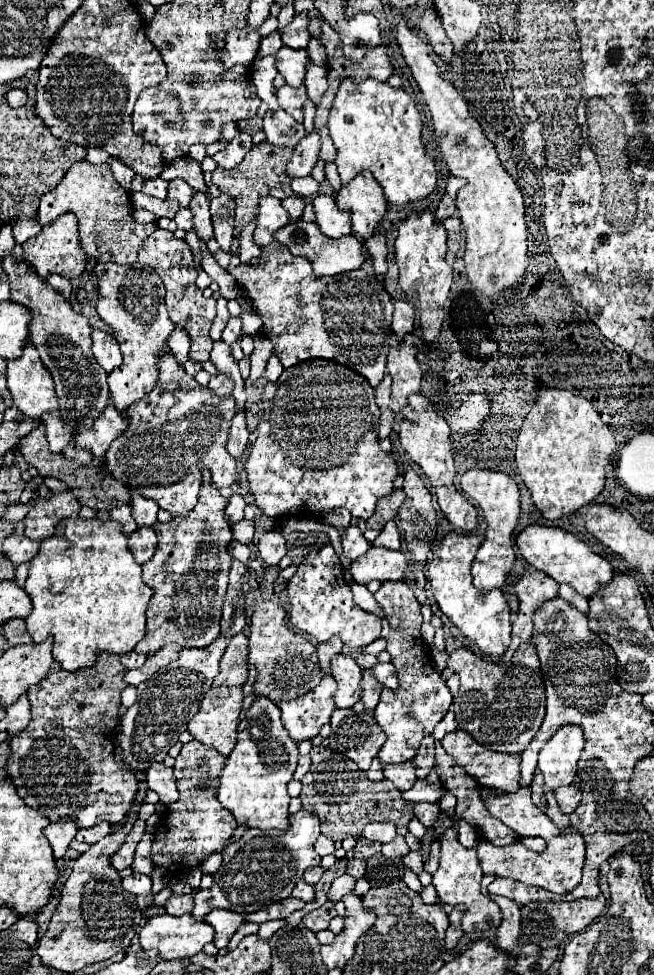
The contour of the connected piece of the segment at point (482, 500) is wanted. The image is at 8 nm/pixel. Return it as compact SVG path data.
M470 469L460 477L460 491L480 505L488 529L484 535L484 541L476 553L476 559L472 563L472 579L474 587L480 591L492 591L500 589L508 577L508 571L514 563L514 549L512 549L512 531L518 523L520 515L520 491L514 479L502 471L488 471L488 469Z

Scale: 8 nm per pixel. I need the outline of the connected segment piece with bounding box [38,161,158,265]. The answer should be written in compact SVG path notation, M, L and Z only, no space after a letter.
M88 161L76 163L64 179L48 193L40 197L40 209L38 219L42 225L54 221L62 213L74 213L80 223L80 241L82 249L88 255L88 259L94 259L96 263L118 263L118 265L130 265L136 261L140 243L158 229L156 223L138 225L132 219L132 203L128 193L118 185L118 181L112 177L110 165L92 165Z

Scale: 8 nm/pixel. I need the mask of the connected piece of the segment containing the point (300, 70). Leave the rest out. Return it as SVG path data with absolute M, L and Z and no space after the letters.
M282 45L276 53L276 69L280 75L284 75L284 79L290 87L300 87L304 83L306 63L308 63L308 51L306 49L296 51L296 49Z

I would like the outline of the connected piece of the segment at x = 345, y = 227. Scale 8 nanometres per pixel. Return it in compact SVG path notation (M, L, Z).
M316 195L314 211L316 211L316 223L322 231L322 235L338 239L338 237L344 237L344 235L352 233L350 213L340 211L336 207L332 195Z

